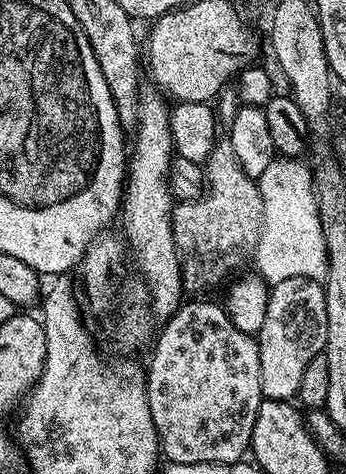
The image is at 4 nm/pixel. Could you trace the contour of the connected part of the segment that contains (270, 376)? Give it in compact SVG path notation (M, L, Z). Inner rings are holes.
M292 277L270 288L265 325L257 336L261 357L261 389L264 399L291 401L301 389L305 365L323 353L325 345L325 293L322 282Z

